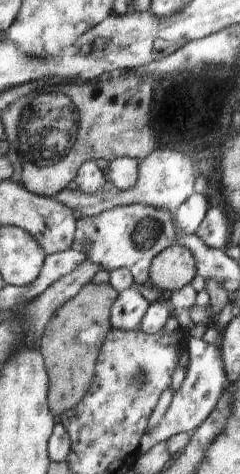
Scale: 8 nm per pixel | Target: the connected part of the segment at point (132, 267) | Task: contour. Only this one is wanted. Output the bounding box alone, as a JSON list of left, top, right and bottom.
[73,204,178,286]

